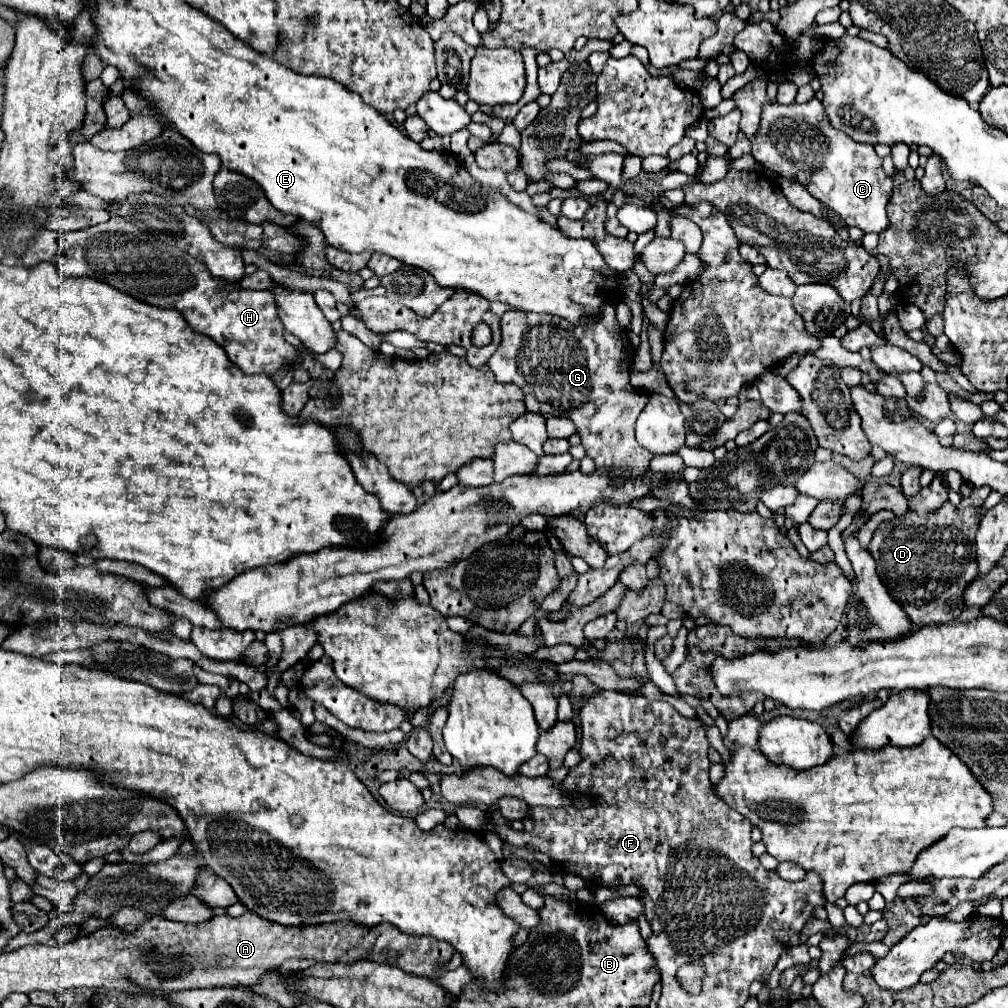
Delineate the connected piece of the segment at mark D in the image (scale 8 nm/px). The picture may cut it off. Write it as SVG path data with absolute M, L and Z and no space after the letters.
M949 502L929 516L917 516L917 512L909 510L903 516L897 516L889 522L879 524L869 544L869 552L877 562L877 572L887 592L893 596L895 602L901 604L901 608L905 610L905 614L909 616L913 624L917 626L945 624L945 622L955 620L961 614L961 610L965 608L963 590L969 584L969 580L979 576L977 556L973 550L977 528L979 528L977 508L959 510Z

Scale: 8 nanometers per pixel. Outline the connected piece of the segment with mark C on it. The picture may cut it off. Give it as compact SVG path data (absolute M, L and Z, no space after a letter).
M817 98L807 104L789 104L781 106L777 102L765 102L761 124L757 134L749 138L753 148L753 158L767 170L783 178L805 178L801 182L809 194L835 210L847 226L859 226L863 232L881 234L889 226L887 204L893 190L893 180L883 172L881 158L875 154L873 146L857 144L843 132L837 132L823 112L823 130L821 130L821 112L823 106Z

